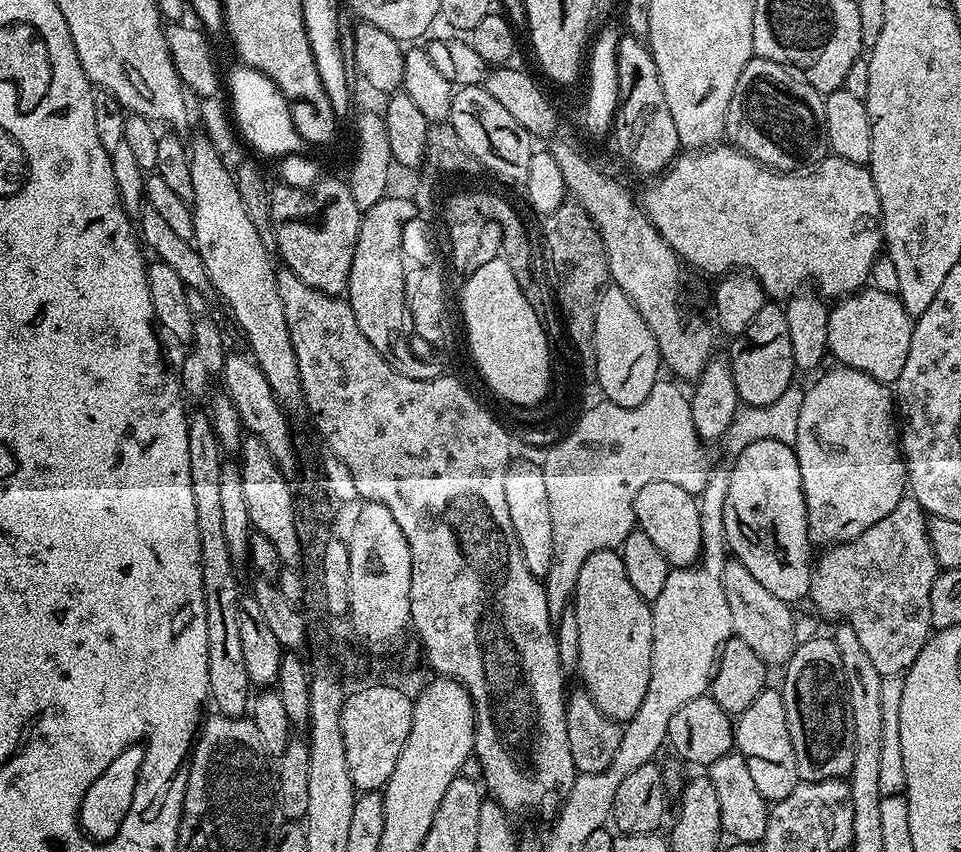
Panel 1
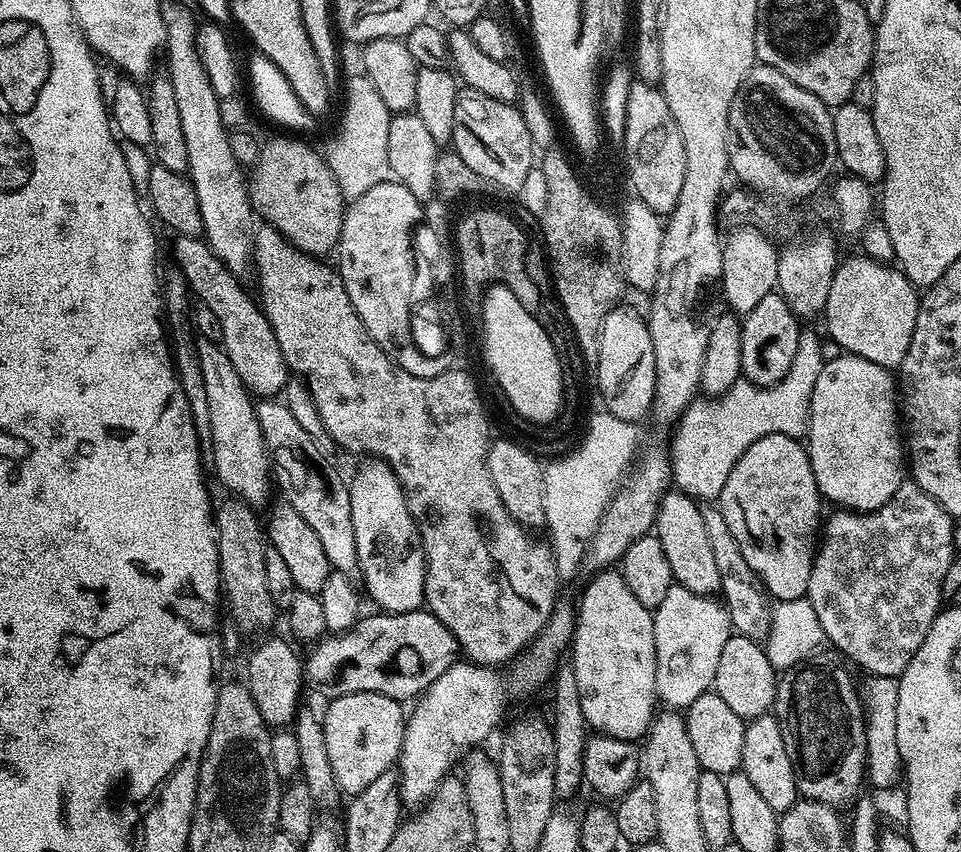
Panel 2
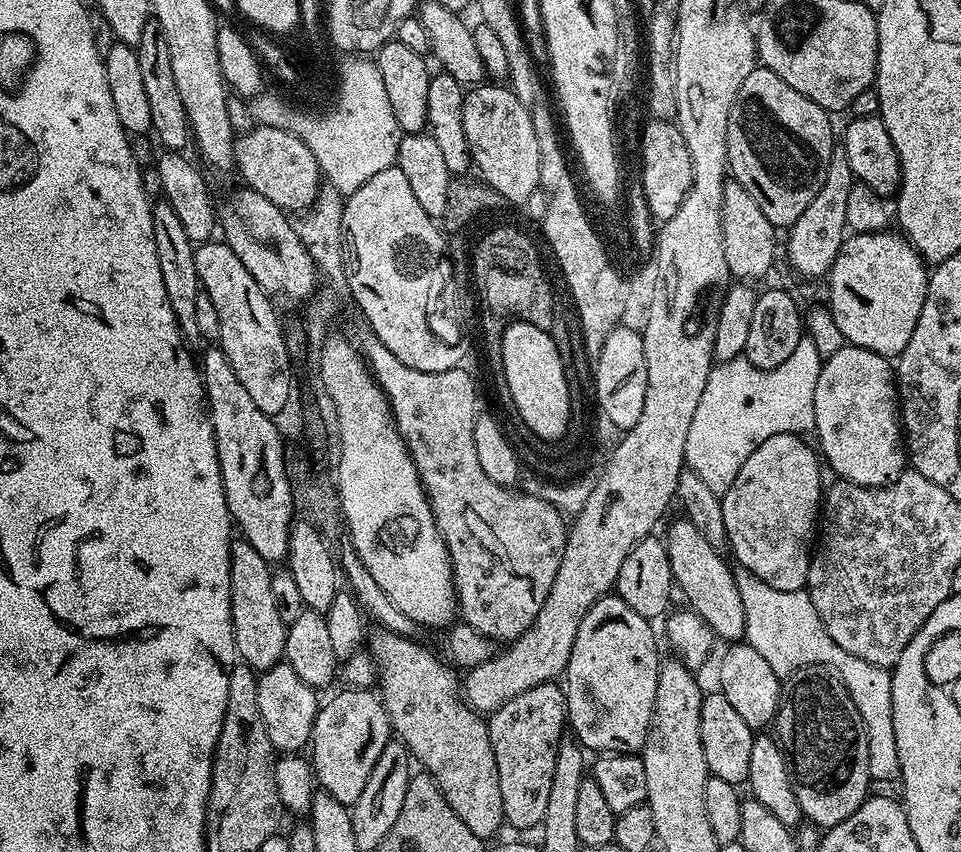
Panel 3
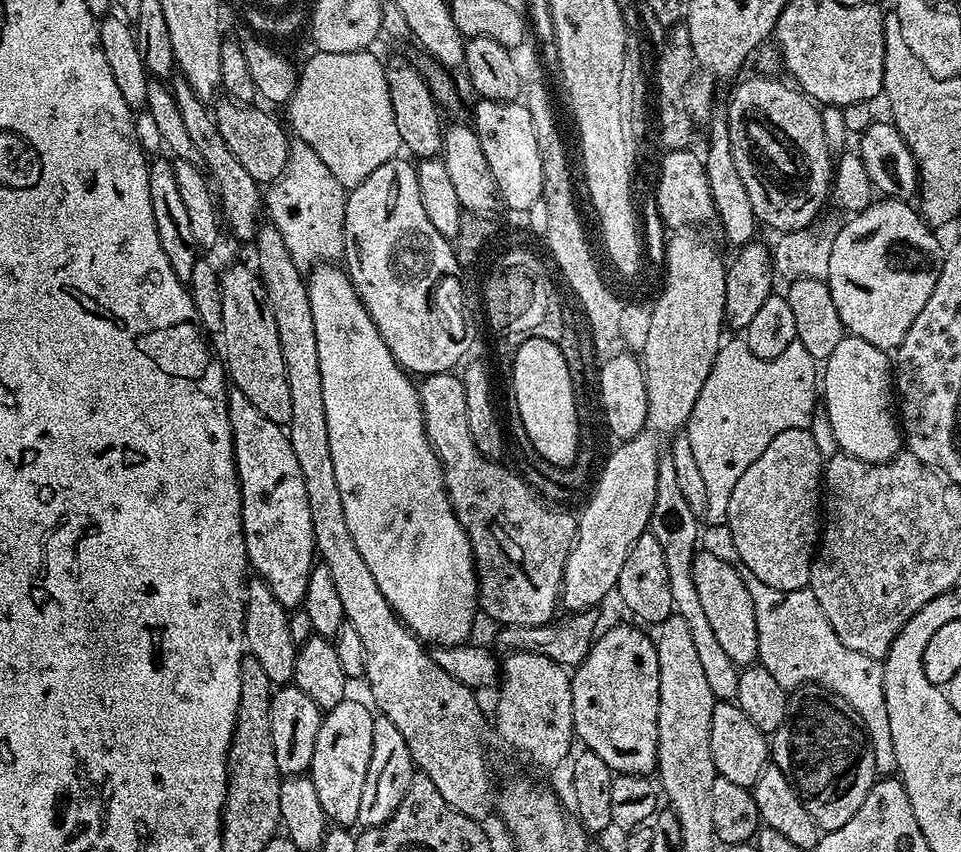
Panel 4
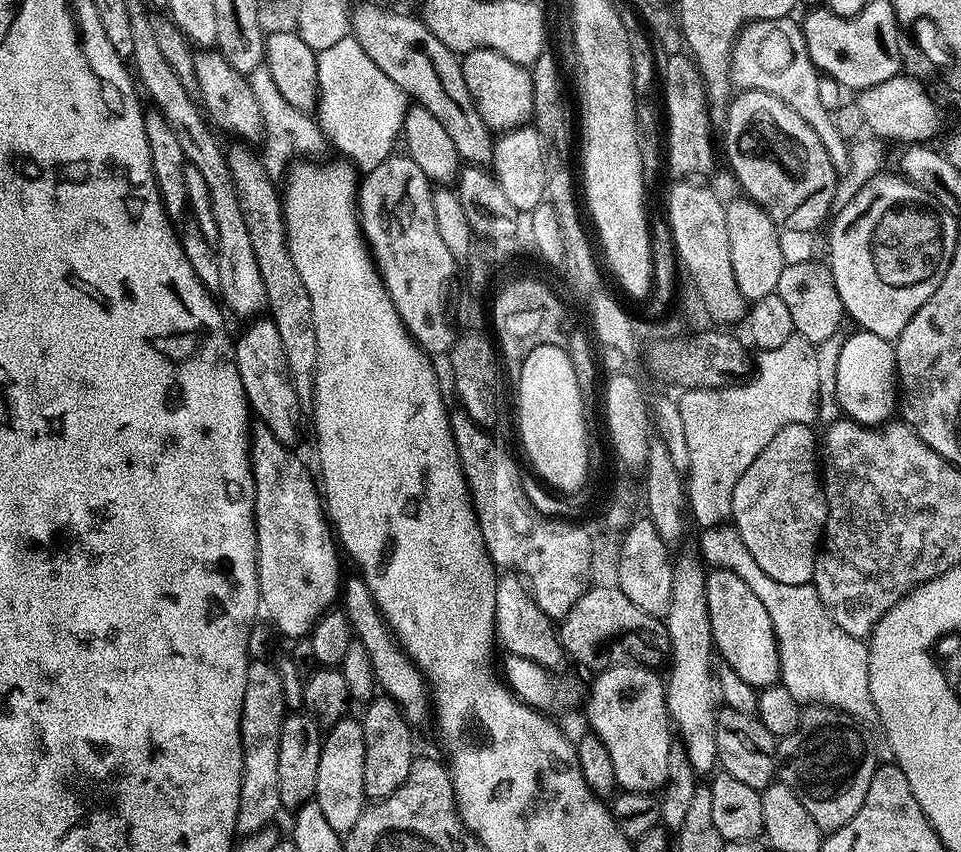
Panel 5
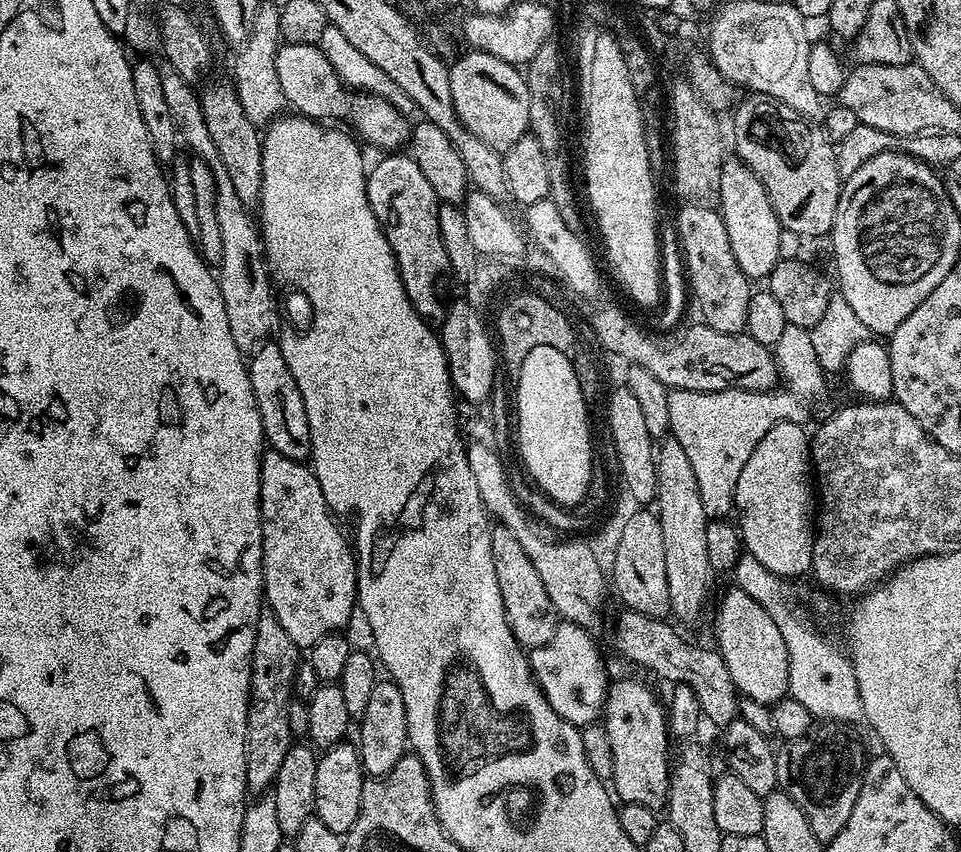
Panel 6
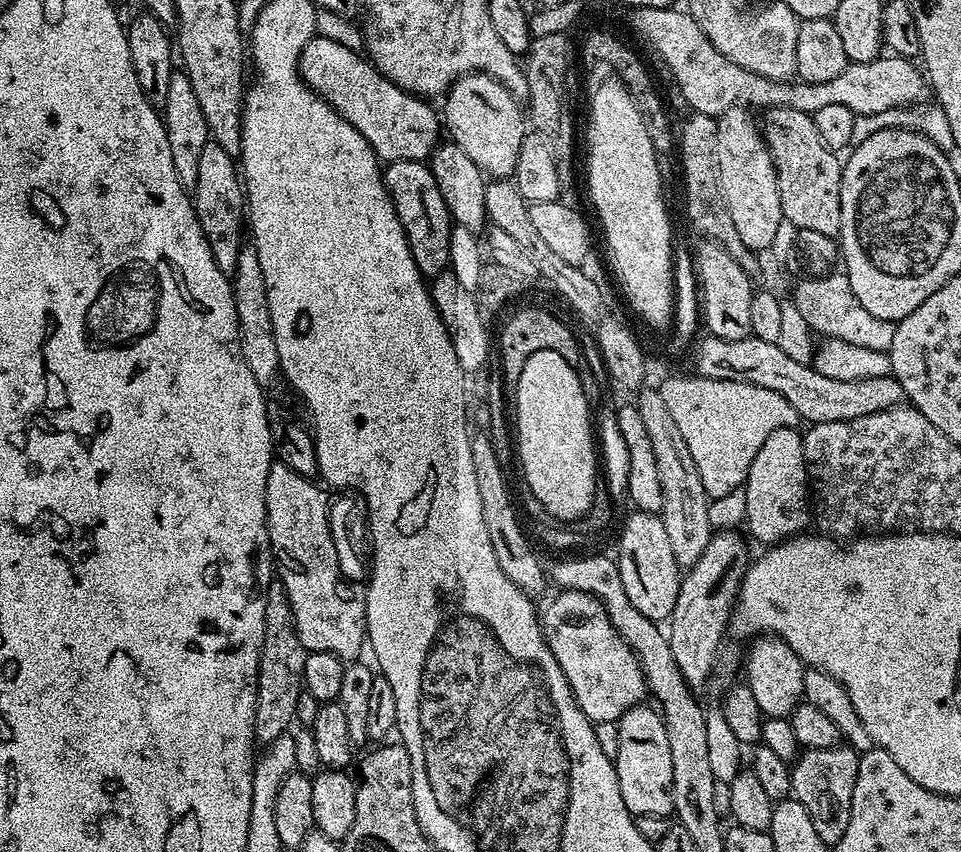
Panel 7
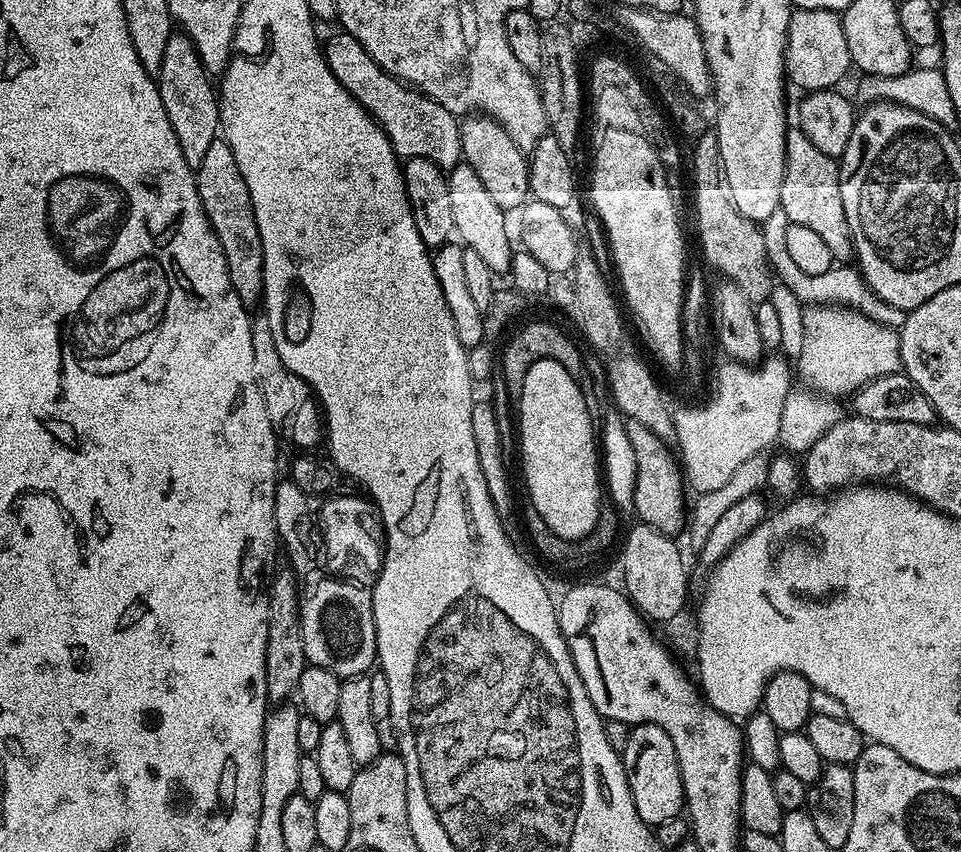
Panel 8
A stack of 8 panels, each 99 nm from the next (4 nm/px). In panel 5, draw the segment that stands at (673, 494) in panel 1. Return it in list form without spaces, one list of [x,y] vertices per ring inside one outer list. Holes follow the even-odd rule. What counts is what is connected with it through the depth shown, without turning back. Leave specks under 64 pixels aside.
[[[713,567],[706,576],[706,606],[712,627],[712,642],[719,659],[733,668],[734,672],[750,687],[757,690],[768,688],[780,678],[780,655],[774,628],[770,622],[770,614],[766,614],[766,606],[754,595],[754,590],[738,578],[729,568]]]

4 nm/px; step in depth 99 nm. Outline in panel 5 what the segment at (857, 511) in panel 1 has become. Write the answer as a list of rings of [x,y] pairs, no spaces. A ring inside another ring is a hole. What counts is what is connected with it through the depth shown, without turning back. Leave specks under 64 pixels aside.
[[[863,330],[844,336],[838,366],[836,367],[835,403],[845,417],[865,426],[879,426],[893,415],[898,404],[898,381],[896,378],[896,349],[889,341]]]

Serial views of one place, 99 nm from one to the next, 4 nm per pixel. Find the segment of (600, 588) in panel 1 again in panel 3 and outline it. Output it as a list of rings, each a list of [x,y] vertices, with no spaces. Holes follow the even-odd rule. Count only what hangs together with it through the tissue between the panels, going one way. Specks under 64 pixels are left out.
[[[615,594],[602,597],[586,614],[586,618],[582,618],[566,669],[566,718],[570,723],[571,733],[589,753],[636,754],[643,749],[654,714],[654,694],[658,694],[658,674],[662,663],[662,655],[660,656],[660,648],[656,645],[652,628],[650,621],[642,618],[642,614],[634,614],[634,610],[630,610],[630,606],[626,606],[626,602],[622,602],[622,598]]]

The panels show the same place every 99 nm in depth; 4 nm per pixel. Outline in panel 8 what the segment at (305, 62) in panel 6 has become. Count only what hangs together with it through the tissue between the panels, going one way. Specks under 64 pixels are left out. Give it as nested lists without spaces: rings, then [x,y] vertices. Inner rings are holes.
[[[336,30],[328,41],[325,39],[322,51],[334,78],[338,78],[344,89],[372,114],[386,138],[390,138],[390,146],[397,157],[426,158],[445,170],[451,170],[461,163],[464,154],[460,137],[461,121],[450,110],[382,70],[382,66],[378,66],[378,62],[366,54],[358,38],[346,31]]]

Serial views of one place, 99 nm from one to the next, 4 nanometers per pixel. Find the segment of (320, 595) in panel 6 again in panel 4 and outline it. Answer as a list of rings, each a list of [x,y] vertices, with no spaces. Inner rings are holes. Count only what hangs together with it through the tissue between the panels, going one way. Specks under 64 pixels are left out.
[[[234,386],[228,390],[228,413],[234,442],[236,477],[240,480],[242,530],[251,571],[264,580],[284,608],[299,609],[303,605],[306,586],[318,557],[314,542],[314,522],[310,522],[310,501],[306,498],[306,482],[298,466],[298,457],[294,454],[294,446],[290,446],[287,431],[281,425],[270,422],[270,418],[260,413],[254,407],[254,402],[250,402],[250,398],[246,398],[246,394]]]

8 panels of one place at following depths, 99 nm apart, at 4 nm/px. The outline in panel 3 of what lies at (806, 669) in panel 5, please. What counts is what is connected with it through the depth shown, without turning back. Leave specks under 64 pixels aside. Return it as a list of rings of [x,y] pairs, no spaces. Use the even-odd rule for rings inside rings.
[[[742,567],[735,569],[738,594],[742,594],[742,606],[746,610],[746,630],[744,640],[766,658],[766,663],[774,674],[786,678],[794,670],[805,668],[808,664],[820,664],[830,668],[846,686],[848,696],[858,706],[858,714],[862,714],[862,726],[868,739],[868,779],[878,782],[890,782],[900,779],[900,763],[898,762],[898,738],[894,738],[894,694],[892,693],[891,671],[882,666],[874,666],[874,662],[866,662],[866,658],[854,658],[826,630],[814,602],[804,590],[774,590],[774,586],[766,586],[762,578],[758,578],[750,570]]]

